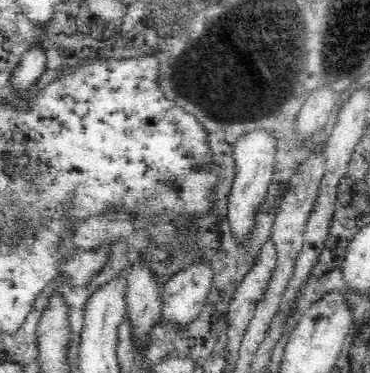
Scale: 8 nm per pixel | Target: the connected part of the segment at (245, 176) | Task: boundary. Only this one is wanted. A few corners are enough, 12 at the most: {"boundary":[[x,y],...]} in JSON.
{"boundary":[[265,128],[233,144],[227,221],[248,238],[275,171],[277,140]]}

